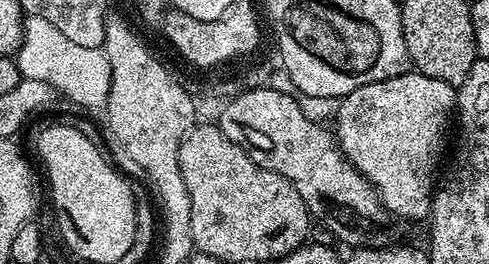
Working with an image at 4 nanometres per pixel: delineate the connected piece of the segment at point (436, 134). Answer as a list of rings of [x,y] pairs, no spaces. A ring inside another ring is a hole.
[[[409,70],[407,75],[399,75],[398,77],[390,77],[381,83],[371,83],[370,85],[362,85],[358,89],[354,89],[350,94],[345,95],[339,100],[338,107],[340,112],[336,115],[336,127],[334,126],[334,138],[340,152],[345,155],[354,166],[356,166],[362,174],[372,182],[372,187],[378,193],[378,197],[382,201],[382,205],[387,209],[389,216],[400,219],[424,219],[429,218],[432,209],[432,196],[434,194],[434,179],[432,183],[432,170],[440,163],[440,154],[444,151],[444,138],[448,135],[448,118],[453,118],[456,109],[456,92],[457,88],[446,81],[438,81],[438,77],[426,77],[419,71]]]

